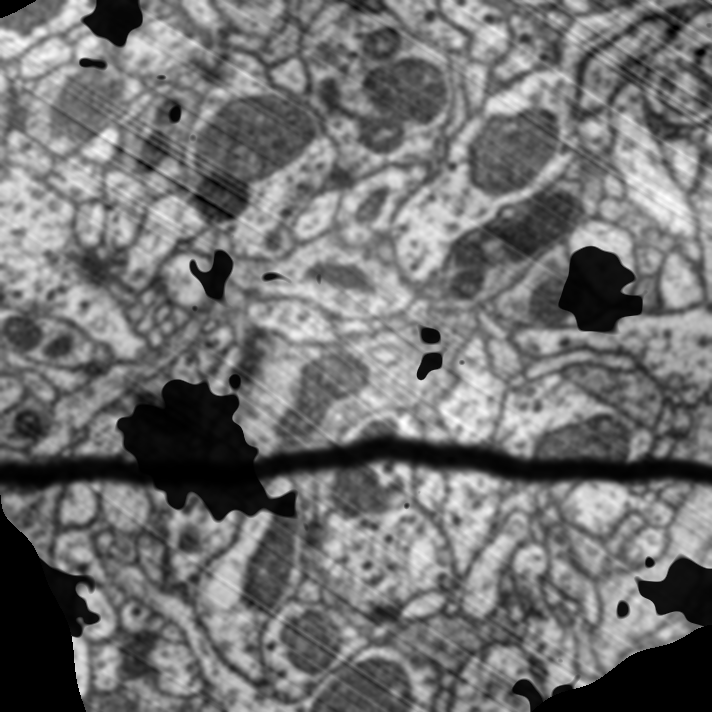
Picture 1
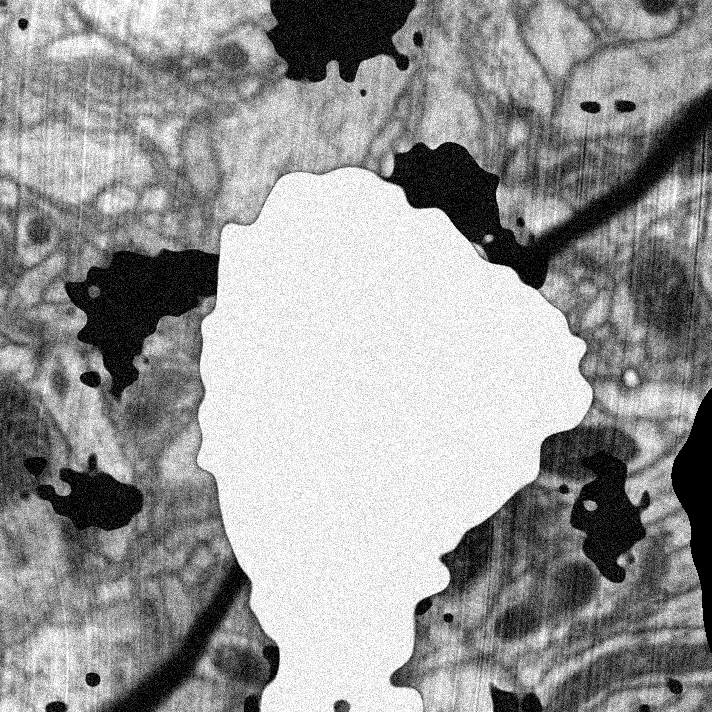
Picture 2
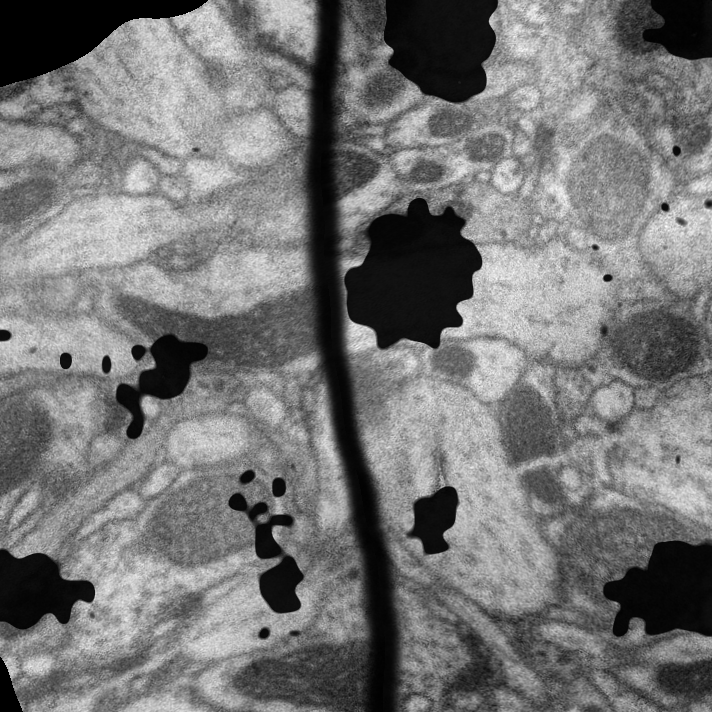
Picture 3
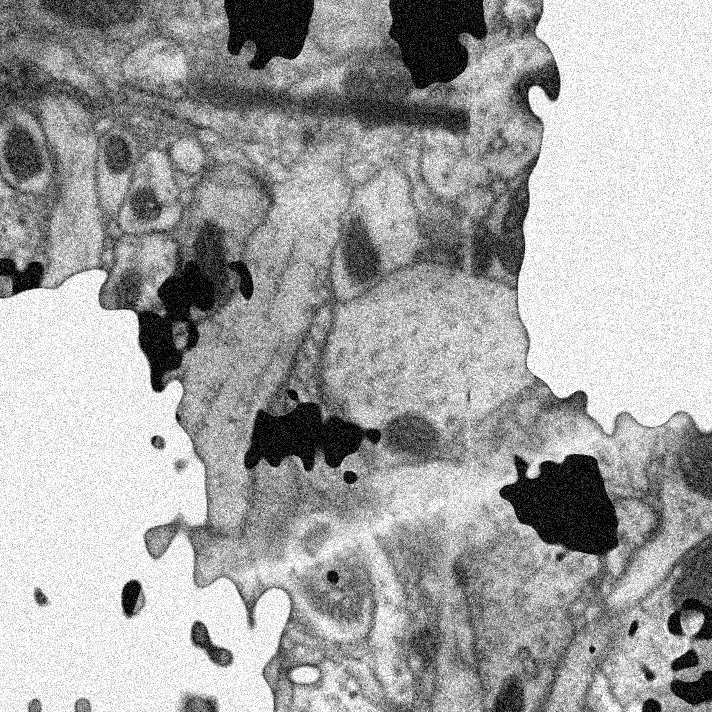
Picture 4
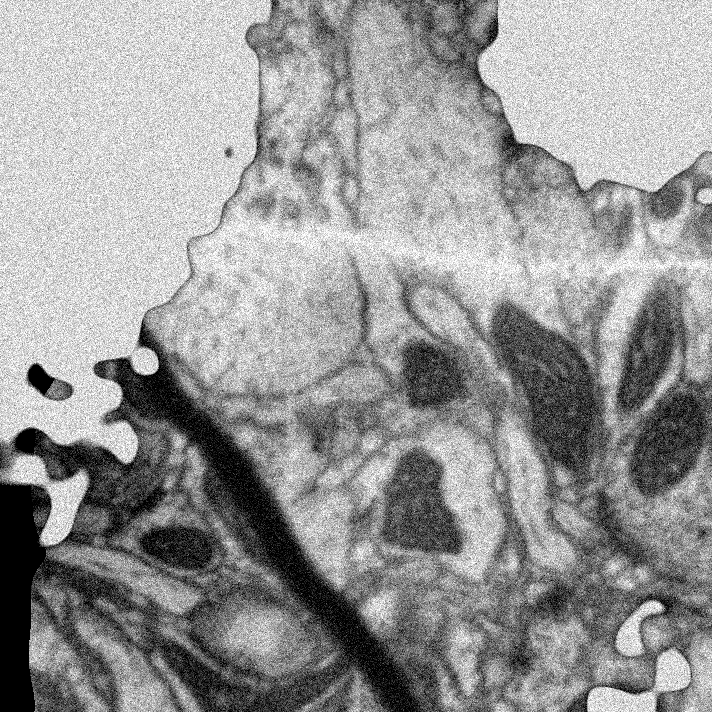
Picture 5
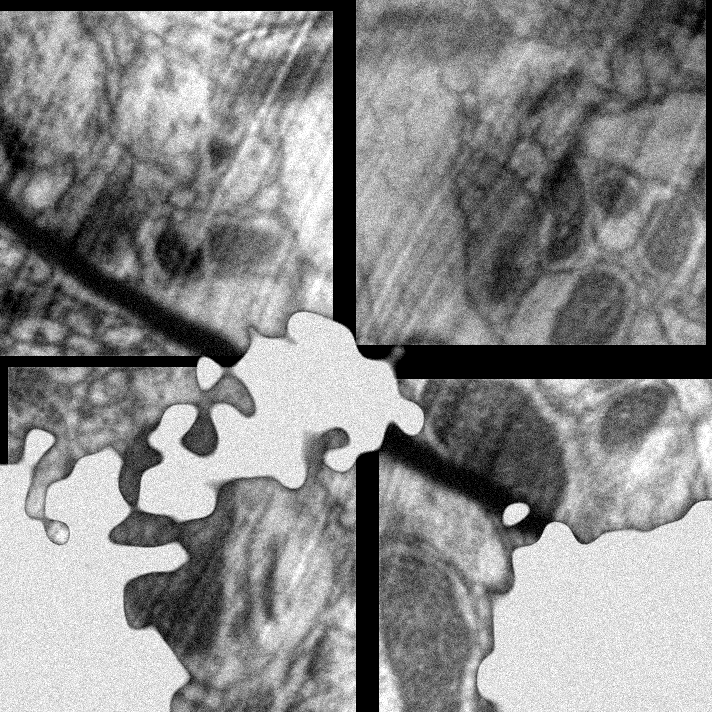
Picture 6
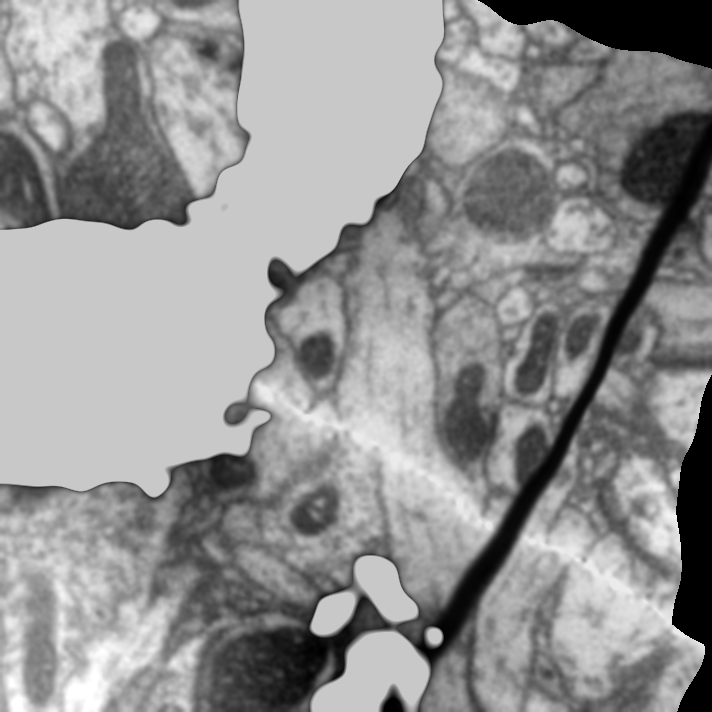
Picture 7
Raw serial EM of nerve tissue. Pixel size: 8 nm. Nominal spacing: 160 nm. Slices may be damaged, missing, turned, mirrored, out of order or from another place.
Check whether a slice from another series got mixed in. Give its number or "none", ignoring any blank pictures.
1

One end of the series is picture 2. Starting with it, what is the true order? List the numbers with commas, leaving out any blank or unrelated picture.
2, 5, 6, 3, 7, 4

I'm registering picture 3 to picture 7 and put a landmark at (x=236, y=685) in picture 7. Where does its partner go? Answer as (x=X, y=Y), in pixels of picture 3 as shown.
(x=224, y=523)

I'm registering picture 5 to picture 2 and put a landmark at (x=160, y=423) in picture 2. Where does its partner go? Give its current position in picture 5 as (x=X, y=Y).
(x=551, y=418)

